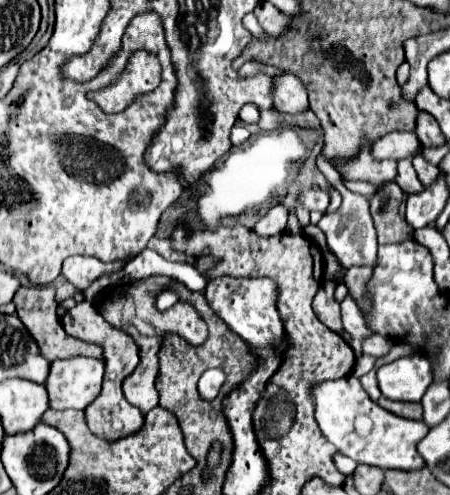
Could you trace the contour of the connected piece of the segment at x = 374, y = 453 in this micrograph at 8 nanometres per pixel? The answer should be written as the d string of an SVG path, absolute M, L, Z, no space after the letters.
M352 374L338 380L322 380L310 386L310 398L316 406L316 422L322 434L332 442L342 454L354 458L358 464L378 466L378 468L420 468L424 466L416 444L430 430L424 422L400 418L368 398L360 380Z

